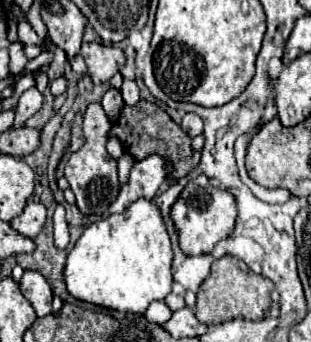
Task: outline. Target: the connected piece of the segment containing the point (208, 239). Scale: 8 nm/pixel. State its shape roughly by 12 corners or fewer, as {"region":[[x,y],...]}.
{"region":[[204,174],[190,180],[170,216],[186,256],[230,236],[236,202]]}

